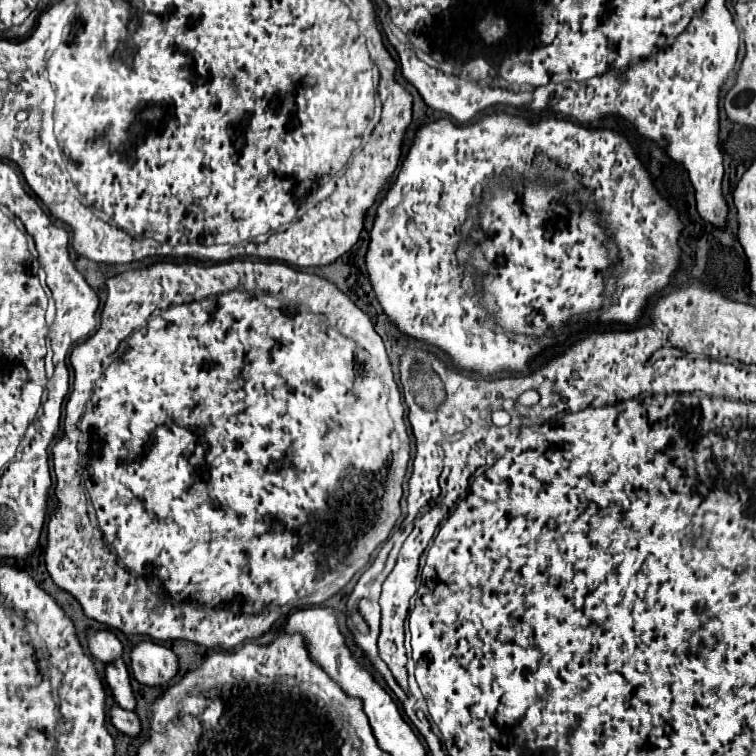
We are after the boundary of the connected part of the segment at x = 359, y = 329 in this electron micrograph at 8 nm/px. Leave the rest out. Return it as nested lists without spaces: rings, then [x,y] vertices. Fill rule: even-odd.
[[[245,259],[245,260],[243,260],[243,261],[241,261],[241,260],[231,260],[231,261],[227,261],[227,262],[221,262],[221,263],[218,263],[218,264],[217,264],[217,263],[214,263],[214,264],[212,264],[212,265],[210,265],[210,266],[207,266],[207,268],[203,268],[203,266],[202,266],[202,265],[199,265],[199,264],[196,264],[196,263],[183,263],[183,264],[181,264],[181,266],[179,266],[179,264],[155,264],[155,266],[151,266],[151,268],[143,268],[143,270],[129,270],[129,272],[123,272],[123,274],[119,274],[119,276],[115,276],[115,278],[109,278],[109,280],[107,280],[107,302],[105,302],[105,308],[103,308],[103,314],[101,314],[101,326],[99,326],[99,330],[97,330],[97,332],[95,332],[95,334],[93,334],[93,336],[91,336],[91,338],[87,338],[87,340],[85,340],[85,342],[83,342],[83,344],[79,344],[79,346],[77,346],[77,348],[75,348],[75,350],[73,350],[73,352],[71,352],[71,366],[73,366],[73,372],[75,372],[75,380],[73,380],[73,392],[71,392],[71,396],[69,396],[69,400],[67,400],[67,406],[65,406],[65,434],[63,434],[63,438],[61,438],[61,442],[57,442],[57,444],[55,444],[55,448],[53,448],[53,468],[55,468],[55,476],[57,476],[57,484],[55,484],[55,498],[57,498],[57,508],[55,508],[55,510],[53,510],[53,514],[51,514],[51,518],[49,518],[49,524],[47,524],[47,532],[49,532],[49,534],[47,534],[47,540],[49,540],[49,542],[47,542],[47,550],[45,550],[45,562],[47,562],[47,570],[49,570],[49,574],[51,574],[51,578],[53,578],[53,582],[55,582],[55,584],[57,584],[57,586],[59,586],[59,588],[63,588],[63,590],[67,590],[67,592],[69,592],[69,594],[73,594],[73,596],[75,596],[75,598],[77,598],[77,600],[79,600],[79,604],[81,604],[81,606],[83,606],[83,612],[85,612],[85,614],[87,614],[87,616],[89,616],[89,618],[93,618],[93,620],[97,620],[97,622],[101,622],[101,624],[105,624],[105,626],[111,626],[111,628],[117,628],[117,630],[121,630],[121,632],[123,632],[123,634],[141,634],[141,636],[151,636],[151,638],[153,638],[153,640],[191,640],[191,642],[197,642],[197,644],[203,644],[203,646],[207,646],[207,648],[235,648],[235,646],[237,646],[237,644],[241,644],[241,642],[243,642],[243,640],[249,640],[249,638],[259,638],[259,636],[261,636],[261,634],[263,634],[263,632],[265,632],[265,630],[269,630],[269,628],[271,628],[271,626],[273,626],[273,622],[275,622],[275,620],[277,620],[277,618],[279,618],[279,616],[283,616],[283,614],[287,614],[287,612],[289,612],[289,610],[291,610],[291,606],[293,606],[293,608],[305,608],[305,606],[315,606],[315,604],[319,604],[319,602],[323,602],[323,600],[327,600],[327,598],[331,598],[331,596],[333,596],[333,594],[335,594],[335,592],[339,592],[339,590],[341,590],[341,588],[343,588],[343,586],[345,586],[345,584],[347,584],[347,582],[349,582],[349,580],[351,580],[351,578],[353,578],[353,574],[355,574],[355,572],[357,572],[357,570],[361,570],[361,568],[363,568],[363,566],[365,566],[365,564],[367,564],[367,560],[369,560],[369,556],[371,556],[371,552],[373,552],[373,550],[375,550],[375,548],[377,548],[377,546],[379,546],[379,544],[381,544],[381,542],[385,542],[385,540],[387,540],[387,536],[389,536],[389,532],[391,532],[391,528],[393,528],[393,526],[395,526],[395,522],[397,522],[397,518],[399,518],[399,516],[401,516],[401,507],[400,507],[400,501],[401,501],[401,496],[403,496],[403,490],[401,490],[401,484],[403,484],[403,476],[405,476],[405,472],[407,472],[407,462],[409,462],[409,436],[407,436],[407,428],[405,428],[405,422],[403,422],[403,404],[401,404],[401,398],[399,398],[399,390],[397,390],[397,384],[395,384],[395,380],[393,380],[393,370],[392,370],[392,367],[391,367],[391,364],[389,364],[389,358],[387,358],[387,348],[385,348],[385,346],[383,346],[383,340],[381,340],[381,336],[377,336],[377,332],[375,332],[375,330],[373,330],[373,324],[371,324],[371,320],[370,320],[370,318],[369,318],[369,316],[367,316],[367,314],[363,314],[363,312],[361,312],[361,310],[359,310],[359,308],[357,308],[357,306],[355,306],[355,304],[353,304],[353,302],[351,302],[351,300],[349,300],[349,298],[347,298],[347,296],[345,296],[345,294],[343,294],[343,292],[341,292],[341,290],[339,290],[339,288],[337,288],[337,286],[333,286],[333,284],[331,284],[331,282],[327,282],[327,280],[323,280],[323,278],[319,278],[319,276],[315,276],[315,274],[305,274],[305,272],[297,272],[297,270],[293,270],[293,268],[291,268],[291,266],[287,266],[287,264],[281,264],[281,262],[279,262],[279,261],[266,261],[266,262],[265,262],[265,261],[262,261],[262,260],[258,260],[258,261],[257,261],[257,260],[250,260],[250,259]],[[271,294],[281,294],[281,300],[289,300],[289,302],[293,302],[293,300],[295,300],[295,304],[287,304],[287,302],[281,302],[281,300],[275,300],[275,296],[271,296]],[[79,444],[87,444],[87,450],[85,450],[85,452],[83,452],[83,469],[82,469],[82,466],[81,466],[81,464],[80,464],[80,461],[79,461],[79,460],[80,460],[80,458],[81,458],[81,453],[80,453],[80,452],[79,452],[79,450],[78,450],[78,445],[79,445]],[[83,486],[85,486],[85,490],[87,490],[87,494],[89,494],[89,498],[91,498],[91,504],[93,504],[93,508],[95,508],[95,514],[97,514],[97,522],[99,522],[99,528],[97,528],[97,526],[93,526],[93,524],[91,524],[91,518],[89,518],[89,512],[87,512],[87,496],[85,496],[85,492],[83,492]],[[363,508],[377,508],[377,514],[376,514],[376,515],[375,515],[375,516],[371,516],[371,512],[363,512]]]

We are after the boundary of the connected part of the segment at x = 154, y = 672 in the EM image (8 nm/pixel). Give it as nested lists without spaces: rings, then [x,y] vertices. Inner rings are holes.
[[[141,640],[131,648],[133,676],[147,686],[165,686],[177,674],[177,656],[151,640]]]

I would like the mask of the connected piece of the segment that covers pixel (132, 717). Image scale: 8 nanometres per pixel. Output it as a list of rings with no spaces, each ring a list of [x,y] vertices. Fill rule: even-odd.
[[[113,704],[111,710],[109,710],[109,716],[111,716],[113,726],[115,726],[119,732],[129,734],[129,736],[137,736],[137,734],[139,734],[141,724],[139,724],[139,718],[137,718],[135,712],[125,710],[125,708],[121,708],[119,704]]]

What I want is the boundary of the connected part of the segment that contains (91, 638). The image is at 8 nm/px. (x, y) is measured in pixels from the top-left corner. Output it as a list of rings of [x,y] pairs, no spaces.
[[[97,630],[97,632],[89,634],[87,636],[87,648],[89,648],[93,658],[97,658],[101,662],[105,660],[105,664],[119,658],[123,652],[121,642],[117,640],[117,636],[111,630]]]

